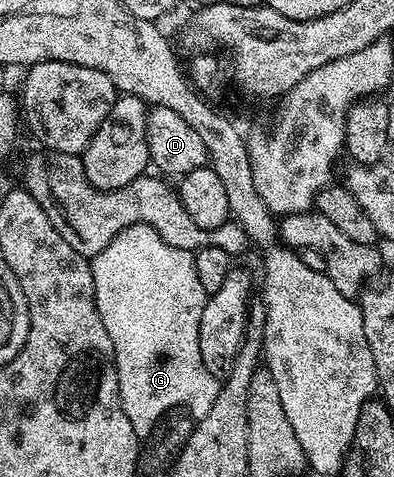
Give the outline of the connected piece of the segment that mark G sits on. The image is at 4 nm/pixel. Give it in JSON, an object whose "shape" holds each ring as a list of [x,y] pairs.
{"shape":[[[138,222],[121,230],[112,244],[108,244],[108,248],[92,259],[90,271],[100,320],[104,320],[108,336],[112,336],[120,400],[136,433],[140,436],[149,435],[159,425],[163,415],[170,412],[165,410],[181,402],[186,402],[187,408],[194,410],[190,412],[195,419],[208,416],[208,408],[216,404],[220,378],[204,368],[204,360],[200,356],[200,316],[208,295],[204,284],[200,284],[196,276],[193,253],[168,244],[152,227]]]}

